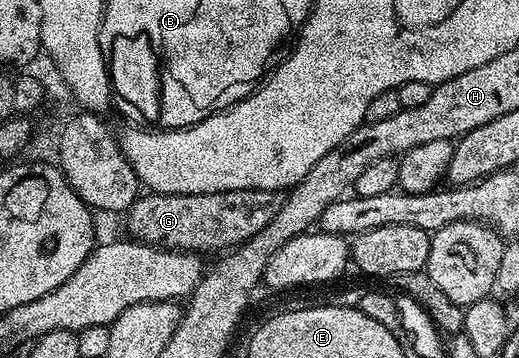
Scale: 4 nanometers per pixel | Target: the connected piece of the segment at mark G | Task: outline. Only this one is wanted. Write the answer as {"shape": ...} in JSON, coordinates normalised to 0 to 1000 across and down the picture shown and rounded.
{"shape":[[[435,531],[412,542],[272,545],[243,595],[247,637],[274,682],[328,693],[351,704],[430,707],[474,679],[505,631],[513,631],[543,587],[547,536],[520,531]]]}

